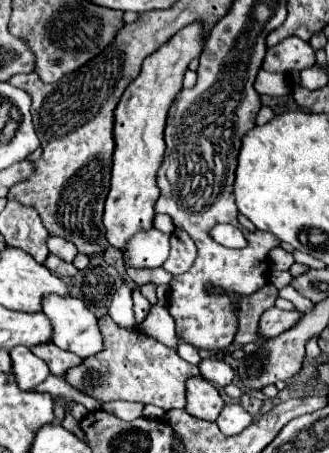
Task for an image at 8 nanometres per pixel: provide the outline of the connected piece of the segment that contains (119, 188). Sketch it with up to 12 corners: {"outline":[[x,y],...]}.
{"outline":[[203,27],[173,35],[115,109],[107,241],[153,227],[167,111]]}

